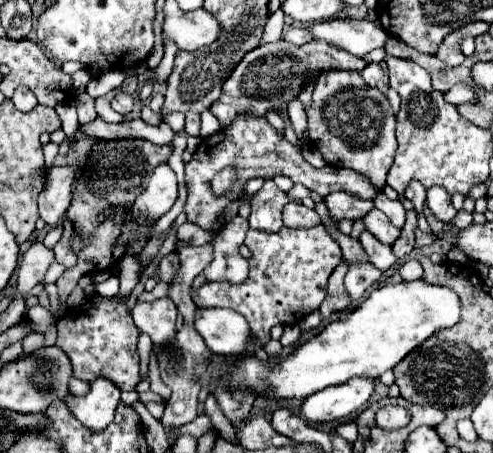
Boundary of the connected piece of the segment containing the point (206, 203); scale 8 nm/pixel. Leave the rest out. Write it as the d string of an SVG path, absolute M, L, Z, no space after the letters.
M238 117L238 121L234 121L234 125L230 125L230 129L222 129L216 135L202 139L196 153L192 155L192 161L186 165L188 199L186 199L184 211L186 211L188 219L192 223L200 225L202 229L210 229L210 225L216 221L216 217L224 211L224 207L231 201L230 195L214 197L214 193L210 189L212 177L224 167L236 168L238 179L236 189L241 189L241 193L244 192L248 180L256 177L268 180L275 175L286 175L294 183L302 183L304 187L308 187L314 193L328 195L328 193L344 189L344 191L364 197L364 199L374 199L378 193L378 189L374 189L366 177L362 177L360 173L356 173L352 169L334 167L334 165L314 169L310 163L306 163L300 149L290 145L286 139L282 139L268 121L262 121L260 117Z

